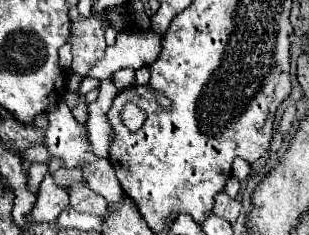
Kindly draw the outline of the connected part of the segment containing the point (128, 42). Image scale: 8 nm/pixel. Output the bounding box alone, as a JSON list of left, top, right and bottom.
[90,30,161,79]

